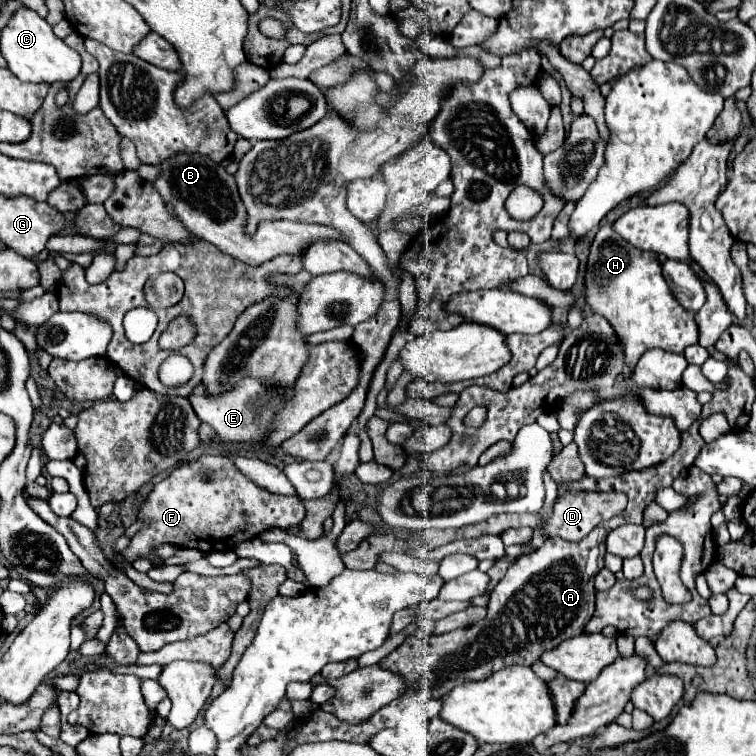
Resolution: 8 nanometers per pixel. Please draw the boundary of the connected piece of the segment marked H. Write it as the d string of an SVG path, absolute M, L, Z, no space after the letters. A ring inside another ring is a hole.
M610 225L600 227L590 245L584 273L584 301L614 327L626 365L636 365L648 349L658 347L682 355L688 345L698 343L696 315L686 311L674 297L662 275L658 255L632 247Z

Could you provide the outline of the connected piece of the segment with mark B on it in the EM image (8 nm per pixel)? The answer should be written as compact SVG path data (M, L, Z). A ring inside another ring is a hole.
M178 153L170 159L164 159L158 163L158 169L162 169L162 175L154 179L154 189L162 195L166 205L172 205L174 215L182 221L182 225L198 239L210 241L220 251L226 251L228 255L250 263L260 265L280 253L300 255L312 241L318 239L338 239L344 237L326 227L326 225L308 225L308 223L294 223L294 221L266 221L258 223L258 229L254 235L246 235L246 207L238 195L238 187L234 181L234 175L226 171L220 163L206 155L188 155Z

